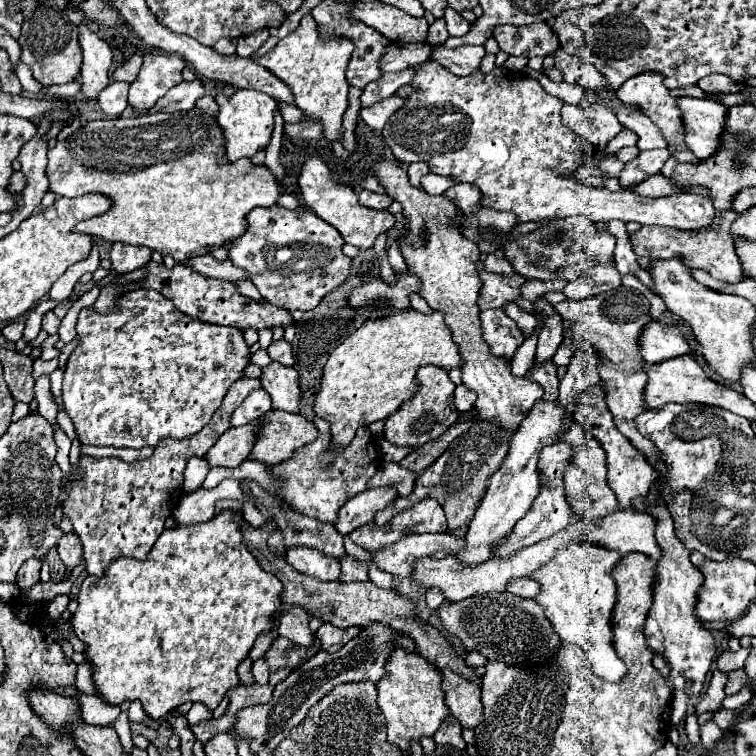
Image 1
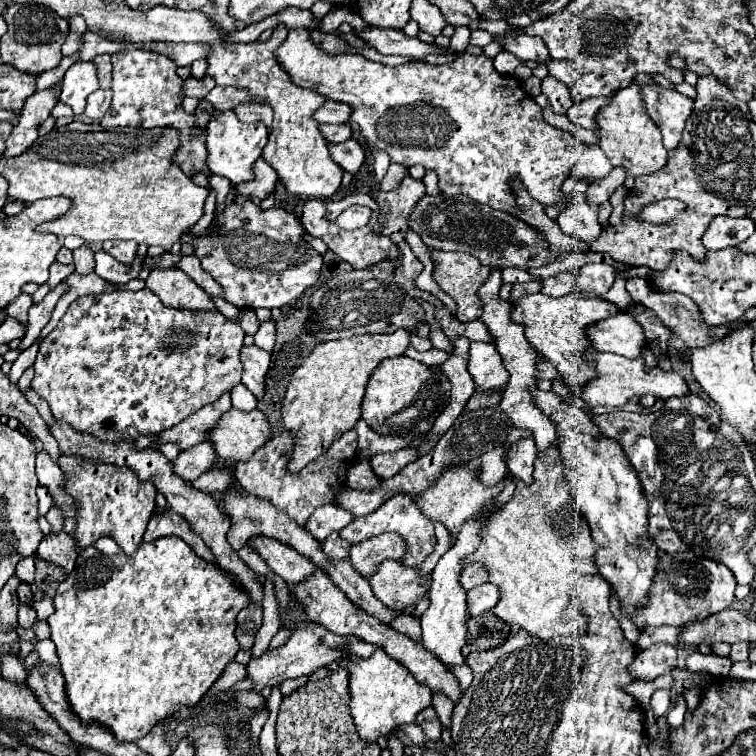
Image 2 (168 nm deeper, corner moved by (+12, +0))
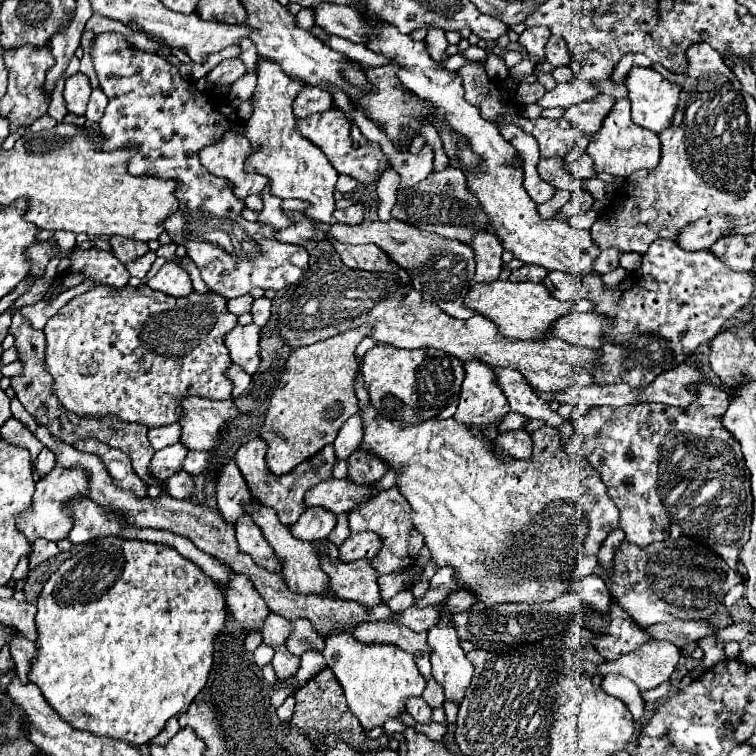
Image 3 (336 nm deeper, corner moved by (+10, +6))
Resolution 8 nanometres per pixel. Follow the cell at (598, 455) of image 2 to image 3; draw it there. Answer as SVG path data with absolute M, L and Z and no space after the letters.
M494 368L494 376L498 378L498 386L502 386L502 392L506 394L512 412L518 412L526 418L544 420L548 426L554 428L558 428L564 422L564 418L558 412L550 410L550 406L534 394L532 386L518 370Z

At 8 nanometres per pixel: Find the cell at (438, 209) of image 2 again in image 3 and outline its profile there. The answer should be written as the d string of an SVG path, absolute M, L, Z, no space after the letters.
M444 168L440 172L432 172L426 180L418 182L418 186L400 188L396 196L398 196L396 204L390 212L392 218L414 224L420 230L434 232L434 234L440 234L444 238L454 238L454 240L460 240L464 244L468 244L478 230L494 232L480 202L468 192L466 178L464 178L462 170Z

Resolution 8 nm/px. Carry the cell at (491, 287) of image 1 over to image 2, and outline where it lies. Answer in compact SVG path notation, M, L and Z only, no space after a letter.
M432 250L434 278L438 286L448 292L458 304L458 320L472 322L480 318L478 288L490 276L490 268L480 264L476 256L462 252Z

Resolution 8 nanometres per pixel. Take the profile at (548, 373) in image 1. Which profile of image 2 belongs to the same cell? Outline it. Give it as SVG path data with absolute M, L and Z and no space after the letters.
M492 270L490 278L478 290L478 294L482 298L482 308L484 308L482 322L488 326L488 330L492 332L492 336L496 336L498 352L502 354L506 370L510 372L510 380L508 380L508 386L504 390L500 406L502 406L504 414L514 422L516 428L532 432L532 438L536 440L538 452L546 452L552 444L558 444L558 434L556 434L556 424L552 424L552 420L548 420L548 416L544 416L544 412L540 412L540 408L532 400L532 388L536 386L536 360L538 360L538 352L526 342L524 328L520 328L510 318L512 308L510 308L510 302L502 300L498 296L500 286L502 286L500 270Z

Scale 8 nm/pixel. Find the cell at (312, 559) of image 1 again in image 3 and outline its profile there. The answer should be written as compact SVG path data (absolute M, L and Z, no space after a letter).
M242 514L236 522L234 522L234 530L236 530L236 540L238 540L238 548L252 556L254 562L258 562L258 566L274 572L282 568L282 562L278 562L274 550L270 548L270 544L266 542L266 538L262 536L260 528L252 522L252 518L248 514Z

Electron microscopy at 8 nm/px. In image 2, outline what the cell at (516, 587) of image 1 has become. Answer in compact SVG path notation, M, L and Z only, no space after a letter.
M492 582L480 584L472 590L468 590L468 608L472 616L480 616L486 610L492 610L500 600L500 590Z

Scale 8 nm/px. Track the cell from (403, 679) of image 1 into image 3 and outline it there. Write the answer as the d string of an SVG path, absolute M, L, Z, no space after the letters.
M338 632L326 638L322 654L340 682L352 714L360 720L364 730L382 726L388 718L402 714L404 702L412 696L420 696L426 688L426 680L420 676L414 656L394 644L364 644L350 632Z

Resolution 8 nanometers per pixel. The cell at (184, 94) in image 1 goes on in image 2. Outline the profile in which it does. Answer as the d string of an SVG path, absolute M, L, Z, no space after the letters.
M192 76L184 80L184 88L182 88L182 94L184 96L196 96L196 98L204 98L214 86L214 80L212 78L206 78L204 82L200 80L194 80Z

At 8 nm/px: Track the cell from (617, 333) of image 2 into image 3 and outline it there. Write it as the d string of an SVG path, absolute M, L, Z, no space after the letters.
M570 312L554 320L550 328L552 338L560 338L568 344L598 350L602 344L602 334L612 326L612 320L602 318L600 314L578 314Z

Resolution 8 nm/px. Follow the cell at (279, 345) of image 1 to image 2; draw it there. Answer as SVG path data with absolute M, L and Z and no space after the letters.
M274 322L260 324L260 330L254 336L254 344L258 348L264 348L266 352L272 352L274 350L274 344L276 344L276 328L274 328Z

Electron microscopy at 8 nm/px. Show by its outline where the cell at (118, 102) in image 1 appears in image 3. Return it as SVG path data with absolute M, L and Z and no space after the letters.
M100 88L92 90L92 96L90 96L90 102L88 102L88 110L86 110L86 120L88 120L90 124L98 122L98 120L102 118L102 114L104 114L106 104L108 104L106 94L104 94Z

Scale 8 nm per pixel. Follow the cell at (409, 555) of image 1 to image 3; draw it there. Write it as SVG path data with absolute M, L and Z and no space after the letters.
M352 532L346 542L338 548L338 560L340 562L354 562L360 558L372 560L382 546L382 540L374 532Z

